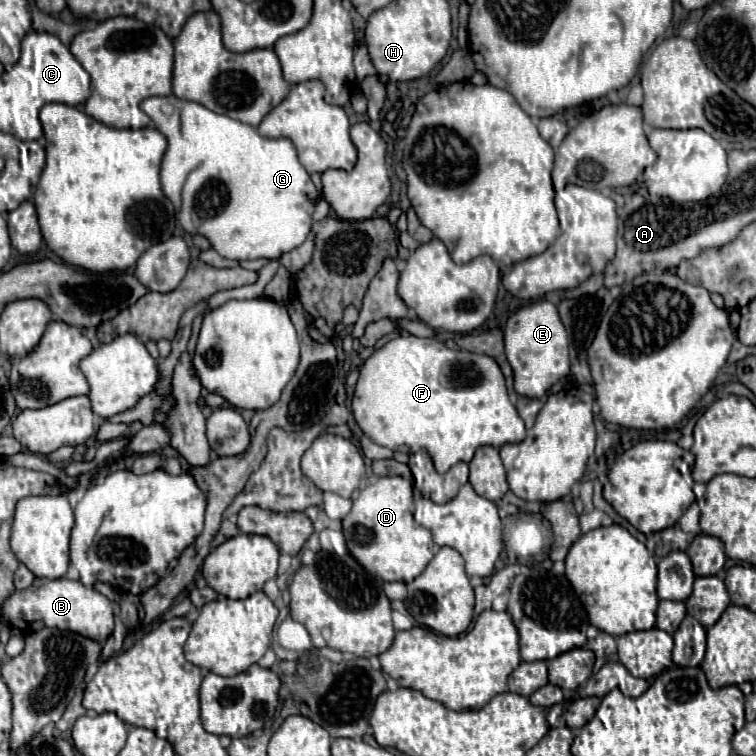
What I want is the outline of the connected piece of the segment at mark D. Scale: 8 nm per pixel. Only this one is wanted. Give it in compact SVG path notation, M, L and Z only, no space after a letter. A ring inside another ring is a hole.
M365 463L365 475L361 477L358 489L351 497L353 509L343 519L343 535L347 539L349 553L375 577L383 581L409 583L427 567L427 563L441 551L441 547L433 541L429 529L415 523L417 507L413 480L409 483L409 479L404 477L392 477L399 475L375 475L369 469L371 466Z

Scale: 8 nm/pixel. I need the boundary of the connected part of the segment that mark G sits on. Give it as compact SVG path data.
M175 95L149 97L149 99L145 99L145 101L141 103L141 109L151 117L151 121L155 123L155 127L157 127L167 139L167 149L165 155L163 155L163 163L161 163L161 187L163 187L165 197L173 203L175 209L179 209L179 205L181 205L182 187L185 183L185 187L183 187L183 205L181 205L181 209L179 209L179 213L177 213L177 221L181 223L181 227L183 227L187 233L191 233L191 235L197 235L197 233L199 233L199 235L207 237L209 243L211 243L211 247L213 247L219 255L223 255L225 259L237 259L237 261L241 261L241 259L279 259L281 255L285 255L285 253L289 253L291 249L299 247L299 245L307 239L307 235L309 235L309 231L311 231L311 223L313 223L313 219L311 219L313 207L315 207L315 203L319 201L321 191L313 185L313 181L311 181L309 173L305 171L305 167L301 167L301 163L299 163L299 159L297 159L297 151L295 151L295 147L293 147L293 143L291 143L289 139L267 139L267 137L261 137L261 135L257 133L257 129L253 129L251 125L245 125L245 123L241 123L241 121L235 121L235 119L231 119L231 117L227 117L227 115L213 113L213 111L209 111L207 107L203 107L203 105L199 105L199 103L191 103L191 101L177 99Z

